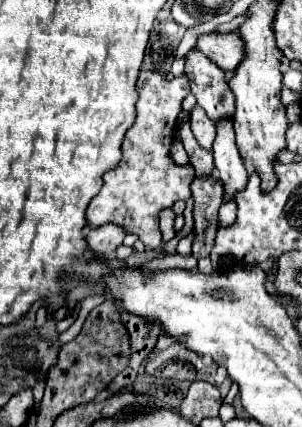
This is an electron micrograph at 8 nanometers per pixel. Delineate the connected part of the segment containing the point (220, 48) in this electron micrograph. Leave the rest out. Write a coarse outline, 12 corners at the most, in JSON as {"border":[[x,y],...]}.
{"border":[[203,34],[199,50],[225,72],[245,58],[237,34]]}

